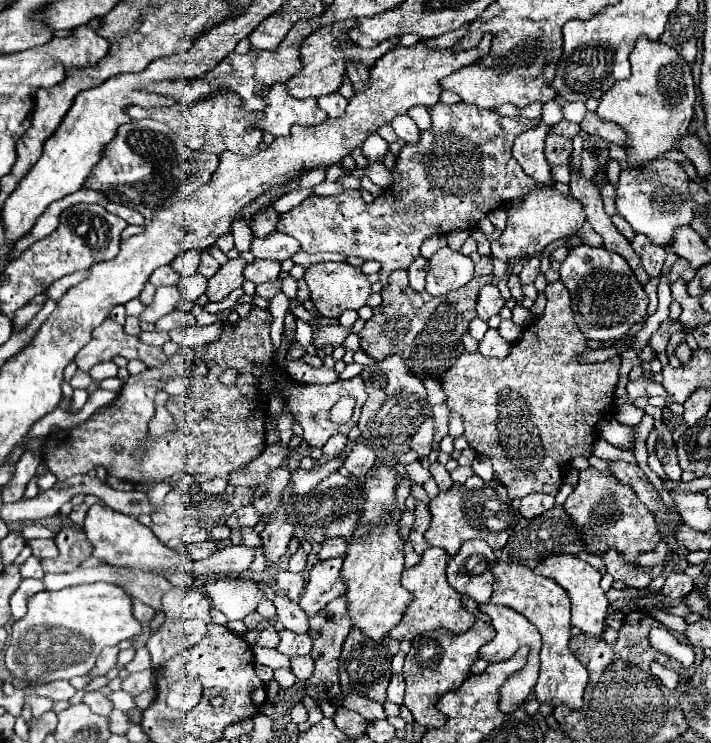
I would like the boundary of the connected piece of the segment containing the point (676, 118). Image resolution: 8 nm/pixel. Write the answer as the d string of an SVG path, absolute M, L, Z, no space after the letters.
M645 38L637 40L629 60L633 68L631 76L627 80L615 82L613 88L605 92L597 114L603 120L612 121L625 130L625 168L637 168L657 160L669 150L679 148L679 142L687 136L687 128L693 118L695 88L691 66L681 56L677 56L673 48L661 42L649 42Z

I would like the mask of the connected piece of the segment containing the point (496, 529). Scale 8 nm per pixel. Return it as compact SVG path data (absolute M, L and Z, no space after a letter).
M479 476L469 478L465 484L453 484L447 492L439 492L437 498L429 502L431 524L425 532L425 540L431 546L441 546L449 556L455 556L463 542L485 540L493 550L501 550L515 524L519 522L519 510L509 500L505 486L497 480L485 482Z

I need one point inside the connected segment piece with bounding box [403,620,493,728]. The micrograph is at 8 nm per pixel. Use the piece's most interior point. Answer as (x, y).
(438, 661)

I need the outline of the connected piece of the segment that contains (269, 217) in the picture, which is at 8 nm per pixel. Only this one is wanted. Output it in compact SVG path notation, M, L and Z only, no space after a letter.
M273 208L261 212L261 216L257 216L257 220L253 220L253 224L251 224L253 236L257 236L257 238L269 236L271 232L275 232L277 220L279 220L279 214L277 214Z

